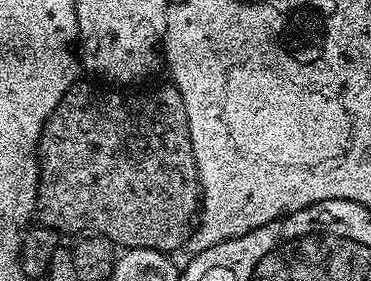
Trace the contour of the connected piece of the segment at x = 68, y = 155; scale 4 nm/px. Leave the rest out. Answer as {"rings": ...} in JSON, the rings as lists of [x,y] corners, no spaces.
{"rings":[[[72,82],[71,87],[63,94],[63,99],[53,109],[53,113],[45,121],[39,133],[37,158],[39,161],[39,188],[35,198],[35,211],[38,222],[45,227],[51,227],[60,233],[86,233],[89,235],[103,235],[112,245],[126,249],[144,247],[173,253],[179,246],[188,242],[193,231],[193,220],[201,206],[201,192],[199,190],[199,170],[195,167],[193,145],[189,137],[189,125],[185,117],[185,109],[181,101],[181,93],[174,85],[155,87],[152,91],[143,91],[140,95],[126,95],[123,89],[107,89],[102,91],[91,83]]]}

